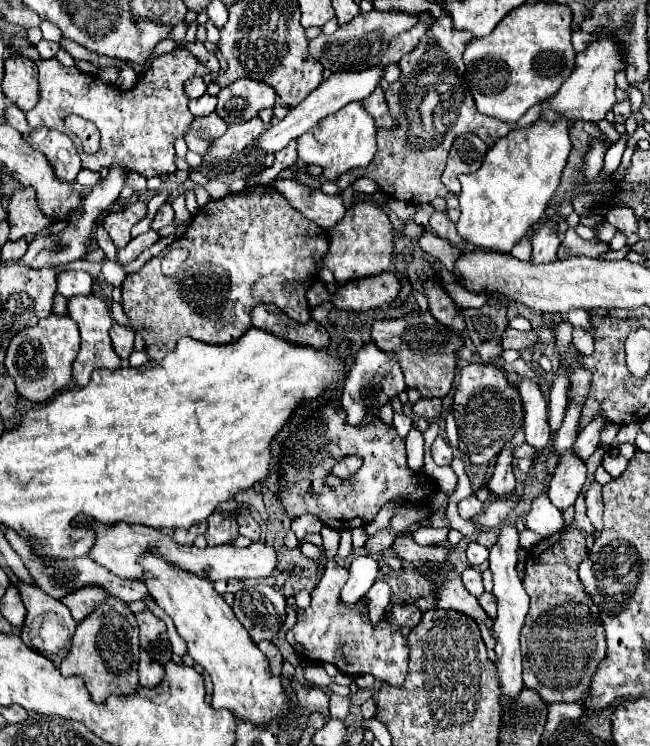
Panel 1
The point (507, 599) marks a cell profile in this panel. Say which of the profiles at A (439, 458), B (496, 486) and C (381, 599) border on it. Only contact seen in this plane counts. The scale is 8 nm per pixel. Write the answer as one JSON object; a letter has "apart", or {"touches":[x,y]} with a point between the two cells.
{"A":"apart","B":"apart","C":"apart"}

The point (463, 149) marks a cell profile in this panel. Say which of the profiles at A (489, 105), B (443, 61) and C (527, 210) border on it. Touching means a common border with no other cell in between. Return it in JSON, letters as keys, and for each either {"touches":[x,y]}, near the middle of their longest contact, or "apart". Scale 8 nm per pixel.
{"A":"apart","B":{"touches":[449,151]},"C":{"touches":[471,173]}}

